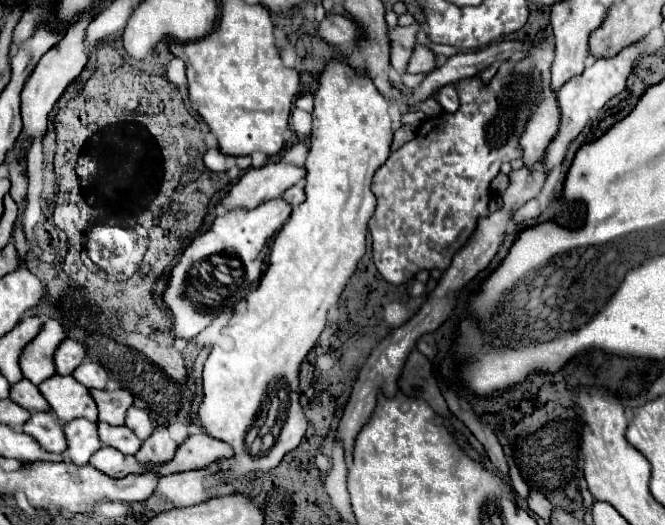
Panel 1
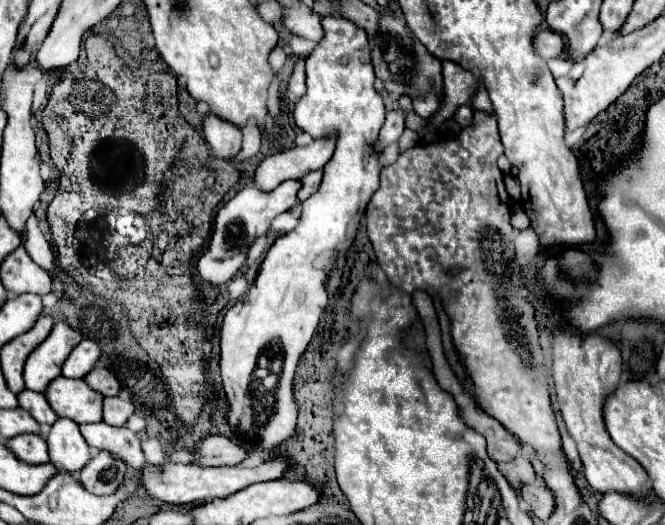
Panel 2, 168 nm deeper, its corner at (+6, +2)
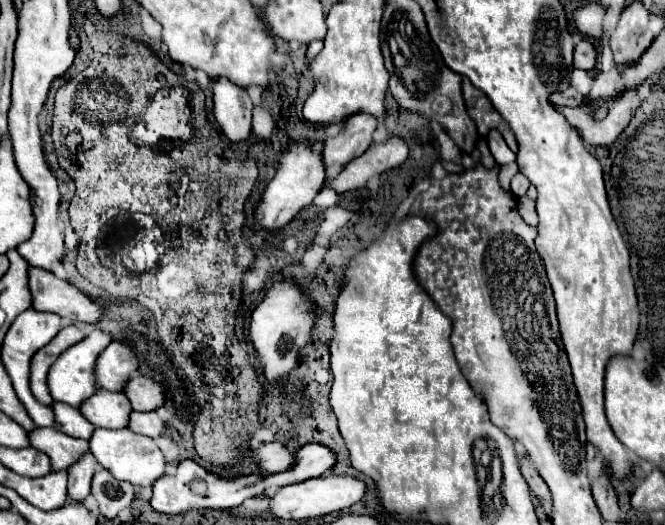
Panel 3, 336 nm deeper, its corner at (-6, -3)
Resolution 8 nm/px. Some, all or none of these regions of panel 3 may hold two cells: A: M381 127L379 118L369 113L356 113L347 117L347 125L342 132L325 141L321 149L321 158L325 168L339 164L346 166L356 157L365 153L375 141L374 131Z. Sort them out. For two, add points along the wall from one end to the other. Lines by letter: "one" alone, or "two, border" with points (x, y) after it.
A: one

